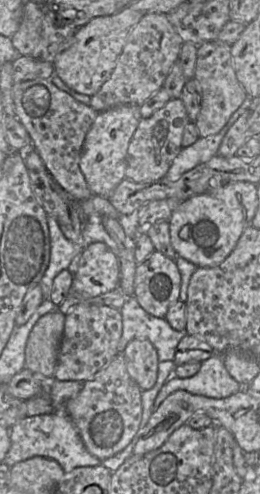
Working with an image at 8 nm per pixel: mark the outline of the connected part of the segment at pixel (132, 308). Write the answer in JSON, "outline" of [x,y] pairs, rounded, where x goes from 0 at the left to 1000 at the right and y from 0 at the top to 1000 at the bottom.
{"outline":[[[512,597],[462,623],[469,640],[469,678],[454,713],[473,717],[488,696],[512,686],[577,690],[600,704],[615,731],[665,731],[681,700],[715,678],[658,662],[638,646],[562,632]]]}

